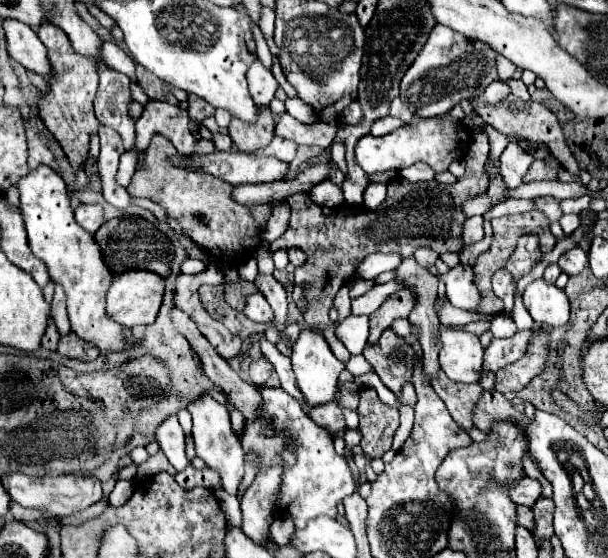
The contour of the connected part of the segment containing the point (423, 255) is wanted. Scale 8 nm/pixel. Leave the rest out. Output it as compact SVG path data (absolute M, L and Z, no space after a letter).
M418 249L418 253L414 253L414 259L418 261L418 265L422 265L424 269L428 269L430 265L436 263L438 253L434 253L434 251L430 251L430 249Z

